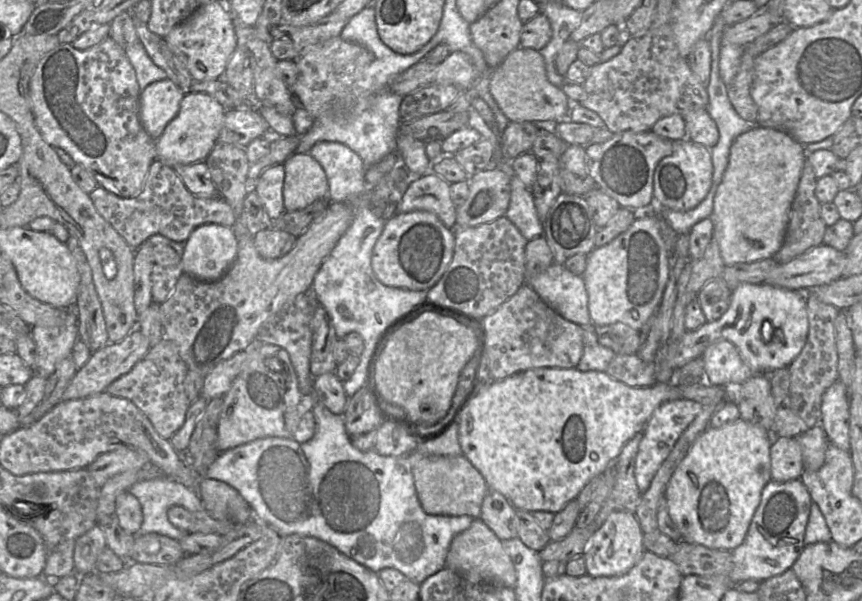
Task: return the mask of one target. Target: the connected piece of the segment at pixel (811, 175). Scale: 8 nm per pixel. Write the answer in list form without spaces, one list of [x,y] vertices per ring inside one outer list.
[[[806,157],[790,210],[784,243],[772,257],[785,263],[823,244],[826,223],[820,215],[821,203],[815,196],[817,177]]]

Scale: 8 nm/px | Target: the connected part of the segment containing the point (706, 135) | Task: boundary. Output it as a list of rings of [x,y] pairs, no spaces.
[[[706,109],[694,110],[682,117],[686,127],[686,138],[707,148],[717,144],[719,131]]]

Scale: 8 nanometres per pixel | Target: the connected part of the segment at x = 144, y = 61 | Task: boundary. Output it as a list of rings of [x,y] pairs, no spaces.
[[[140,41],[131,44],[126,43],[124,49],[135,70],[141,91],[155,81],[168,78],[166,72],[152,61]]]

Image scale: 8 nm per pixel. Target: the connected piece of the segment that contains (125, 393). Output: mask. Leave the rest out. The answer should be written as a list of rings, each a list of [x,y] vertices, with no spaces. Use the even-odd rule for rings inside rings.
[[[162,339],[150,347],[129,372],[109,384],[105,391],[133,402],[146,415],[156,432],[170,440],[183,425],[191,403],[183,384],[187,371],[188,367],[180,357],[177,346],[170,340]]]

